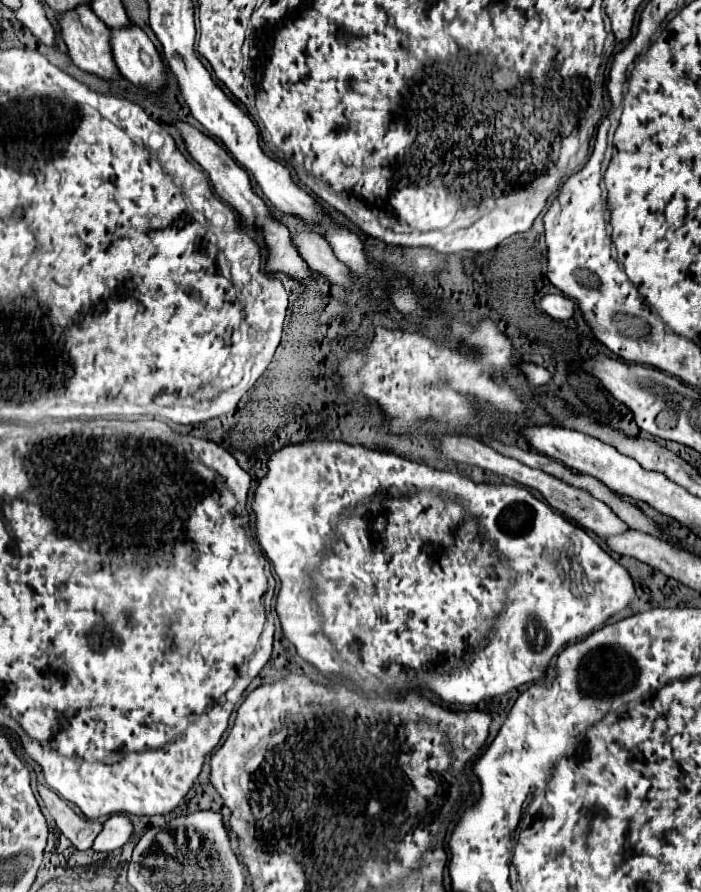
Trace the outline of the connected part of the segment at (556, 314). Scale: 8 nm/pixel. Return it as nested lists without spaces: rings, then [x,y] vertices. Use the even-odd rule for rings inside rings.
[[[546,294],[540,300],[540,306],[548,316],[552,316],[554,320],[562,320],[562,322],[572,320],[574,312],[576,312],[574,302],[562,294]]]

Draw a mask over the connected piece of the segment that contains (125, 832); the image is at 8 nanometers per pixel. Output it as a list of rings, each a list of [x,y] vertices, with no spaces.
[[[114,814],[104,822],[102,832],[96,836],[92,850],[96,852],[110,852],[122,848],[132,834],[132,824],[124,814]]]

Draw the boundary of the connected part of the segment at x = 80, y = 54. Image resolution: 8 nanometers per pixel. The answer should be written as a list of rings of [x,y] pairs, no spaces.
[[[80,4],[78,10],[68,10],[68,12],[60,14],[58,26],[60,26],[60,36],[68,46],[68,54],[78,68],[82,68],[90,74],[102,76],[102,78],[116,78],[118,76],[118,70],[114,66],[114,58],[110,58],[110,44],[106,42],[106,38],[110,38],[110,30],[92,12],[92,8],[88,4]]]

